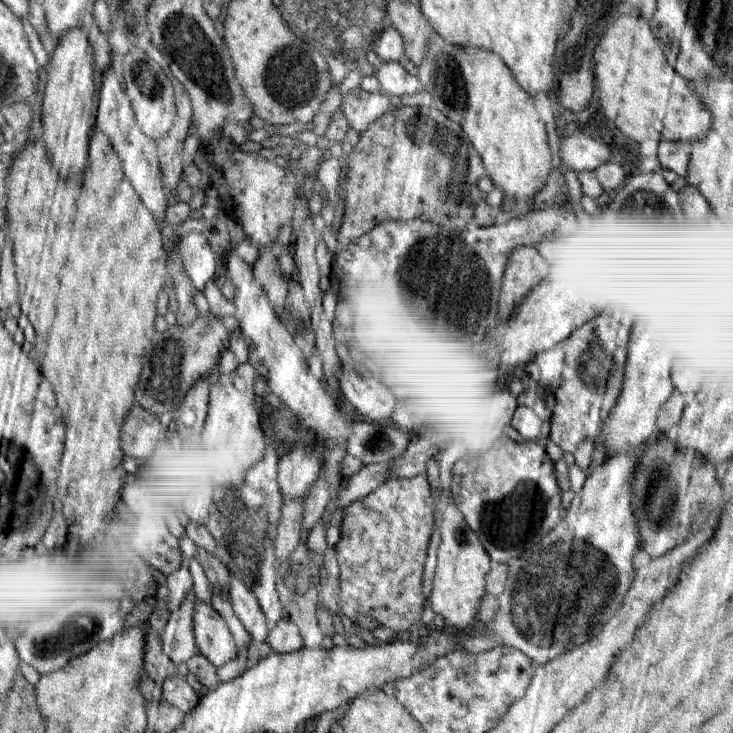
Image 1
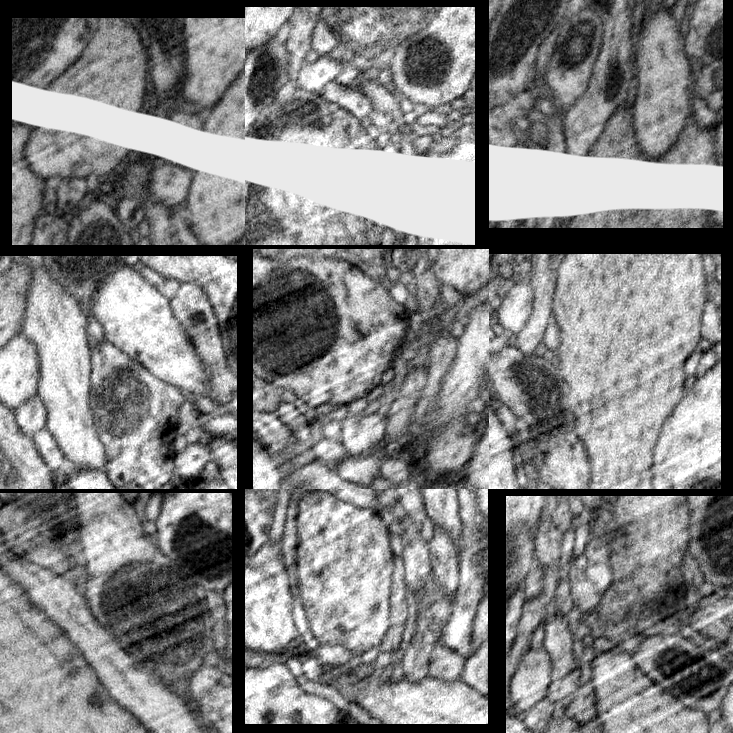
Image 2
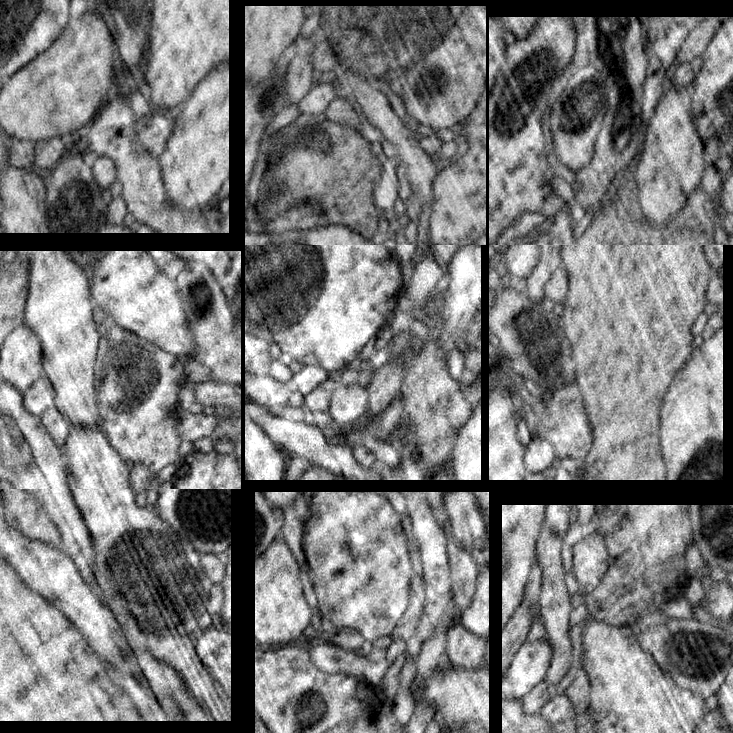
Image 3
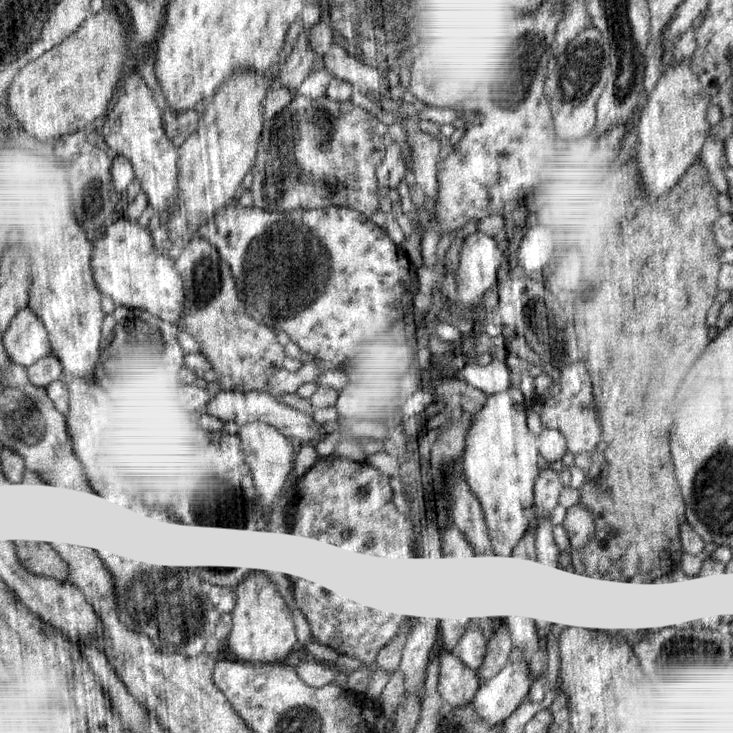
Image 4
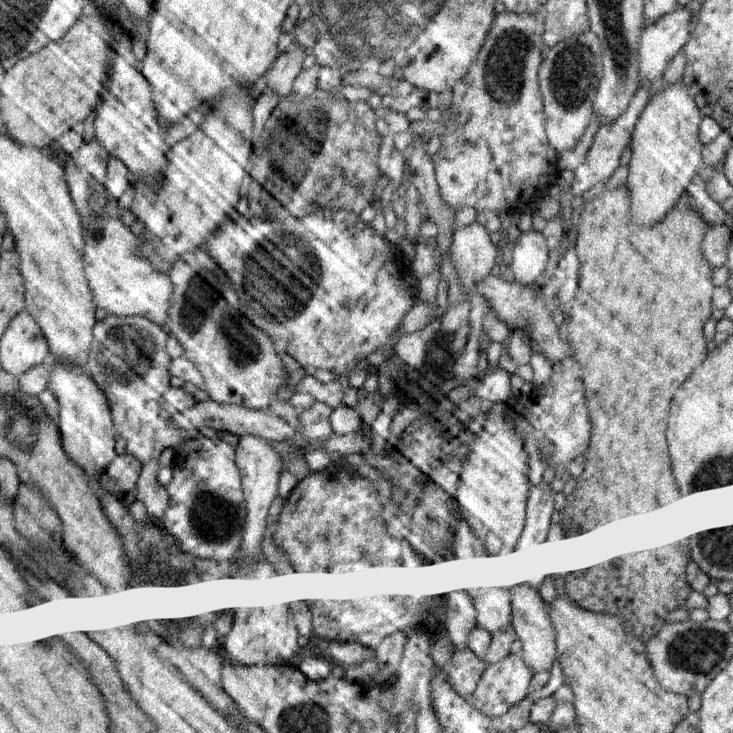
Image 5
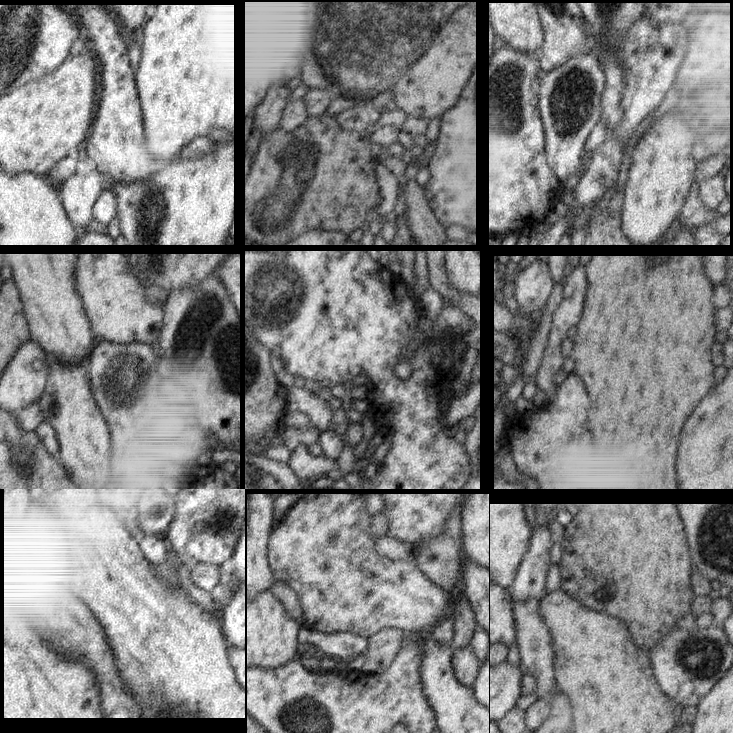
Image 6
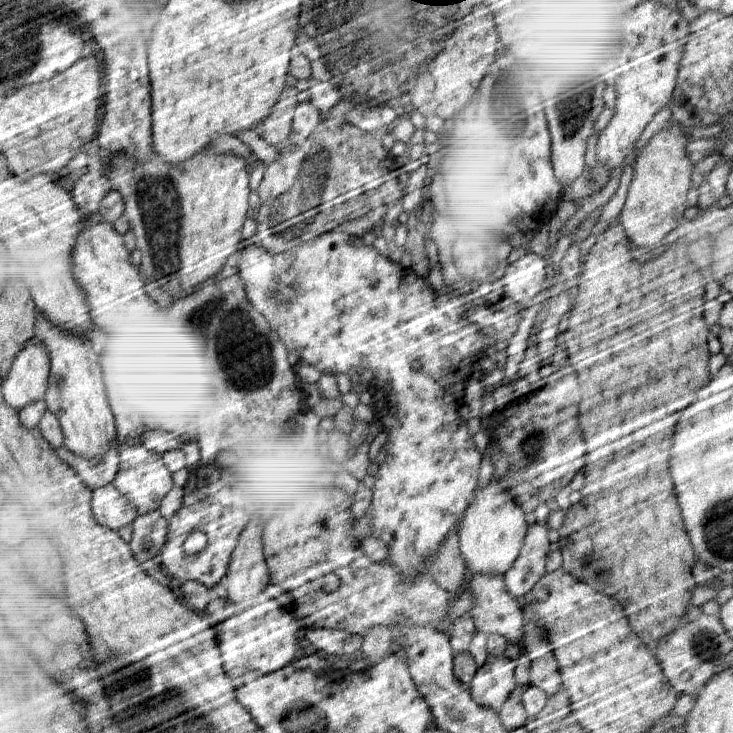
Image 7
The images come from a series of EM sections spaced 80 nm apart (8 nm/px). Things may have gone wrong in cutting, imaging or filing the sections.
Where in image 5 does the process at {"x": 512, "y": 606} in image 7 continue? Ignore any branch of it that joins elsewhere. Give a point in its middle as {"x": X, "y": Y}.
{"x": 493, "y": 605}

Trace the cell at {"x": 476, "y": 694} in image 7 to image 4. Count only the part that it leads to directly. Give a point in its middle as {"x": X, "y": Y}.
{"x": 495, "y": 702}

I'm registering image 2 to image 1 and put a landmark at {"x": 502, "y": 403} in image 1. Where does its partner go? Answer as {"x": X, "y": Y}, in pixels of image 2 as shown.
{"x": 218, "y": 442}

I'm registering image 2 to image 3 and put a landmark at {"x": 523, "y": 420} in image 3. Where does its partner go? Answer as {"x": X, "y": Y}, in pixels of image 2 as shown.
{"x": 518, "y": 454}

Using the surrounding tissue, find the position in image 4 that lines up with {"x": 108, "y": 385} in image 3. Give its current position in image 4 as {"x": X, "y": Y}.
{"x": 113, "y": 356}

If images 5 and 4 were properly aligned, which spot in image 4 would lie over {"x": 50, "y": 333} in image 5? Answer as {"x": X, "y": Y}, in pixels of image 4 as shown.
{"x": 56, "y": 331}

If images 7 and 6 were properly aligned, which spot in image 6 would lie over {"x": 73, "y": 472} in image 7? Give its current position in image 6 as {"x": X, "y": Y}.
{"x": 68, "y": 481}

